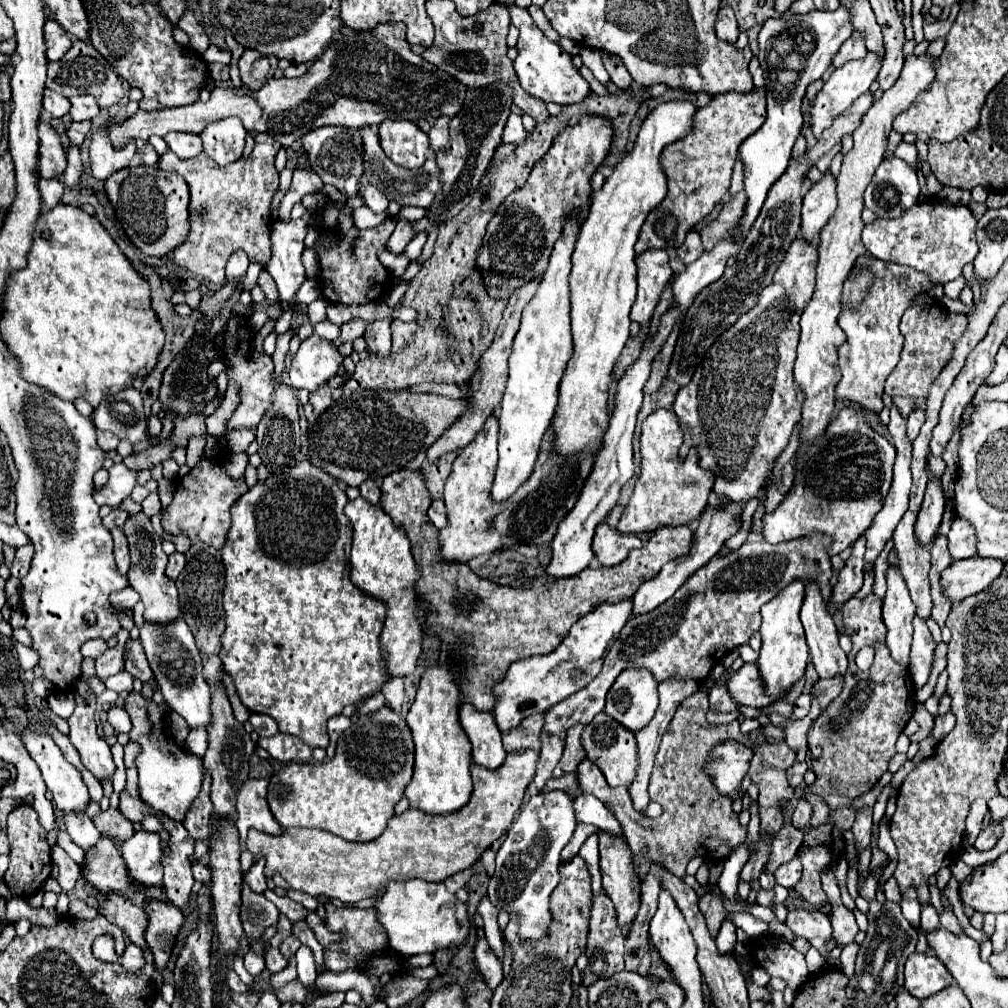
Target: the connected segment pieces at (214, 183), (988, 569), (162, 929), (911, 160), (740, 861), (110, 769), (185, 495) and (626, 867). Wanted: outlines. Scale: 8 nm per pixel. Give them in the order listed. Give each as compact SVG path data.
M257 134L253 152L247 158L239 158L237 162L225 168L217 166L207 154L199 154L193 160L181 160L173 152L167 152L159 158L159 168L181 174L187 180L189 190L191 190L191 204L189 204L191 230L189 230L187 240L173 252L173 260L179 266L195 272L201 280L207 280L215 286L223 286L225 284L225 264L235 250L243 250L251 262L257 262L263 268L269 264L269 250L271 250L269 230L273 226L273 222L269 220L269 208L271 208L273 194L279 190L279 172L275 170L273 160L279 148L281 144L275 142L269 134Z
M973 556L967 560L953 560L941 574L941 586L951 602L959 602L991 586L991 582L1003 572L1003 562L995 558Z
M149 902L145 906L149 924L147 924L147 944L153 952L153 958L159 966L159 970L165 968L169 956L171 956L171 948L175 944L175 936L179 932L179 926L183 924L183 914L177 906L173 904L165 904L165 902Z
M901 142L901 144L897 146L897 150L895 150L895 156L901 158L901 160L905 160L905 162L917 172L917 148L915 148L915 144L905 144L905 142Z
M739 848L735 850L737 854L731 854L731 860L725 860L725 866L723 866L723 872L721 872L721 878L717 882L717 886L723 890L723 894L731 900L731 902L739 902L739 896L737 896L737 884L739 884L739 872L741 868L745 866L745 862L749 860L749 848Z
M87 692L83 696L75 694L75 712L71 714L69 722L69 740L77 748L81 762L85 768L99 780L113 780L115 762L109 750L109 744L95 732L95 694Z
M203 456L199 466L195 466L185 478L175 482L173 502L161 514L163 528L173 536L181 532L187 534L193 544L209 542L213 548L221 550L225 546L225 538L231 526L231 506L243 492L247 492L243 480L231 480L225 474L219 460L211 460L209 456Z
M597 832L597 834L599 834L599 856L601 856L599 864L601 864L601 874L603 874L603 888L605 888L605 894L615 904L617 924L621 926L623 934L627 936L633 920L637 918L639 898L641 898L641 890L639 890L641 882L637 882L637 872L635 872L635 866L633 866L633 854L631 854L631 850L629 850L629 846L623 838L611 836L607 832Z

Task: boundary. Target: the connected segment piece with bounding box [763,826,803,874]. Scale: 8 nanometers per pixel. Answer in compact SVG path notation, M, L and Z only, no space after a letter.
M783 826L783 830L779 830L779 834L773 840L773 848L763 872L773 874L777 866L789 862L797 854L797 848L801 846L801 842L803 842L803 832L799 828Z

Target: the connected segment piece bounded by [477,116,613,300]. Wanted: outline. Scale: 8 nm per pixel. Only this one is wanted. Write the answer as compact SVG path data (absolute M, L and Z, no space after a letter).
M583 116L579 124L559 132L549 152L533 166L523 188L507 196L499 206L477 252L477 272L485 278L489 298L505 300L517 286L543 276L553 244L561 238L565 222L577 216L581 224L589 214L591 178L607 158L613 126L599 116Z

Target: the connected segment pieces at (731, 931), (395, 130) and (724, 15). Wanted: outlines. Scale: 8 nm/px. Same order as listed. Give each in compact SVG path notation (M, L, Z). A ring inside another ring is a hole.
M723 922L715 941L721 954L733 954L737 942L736 927L731 922Z
M385 120L379 124L381 148L403 168L421 168L429 152L429 136L411 120Z
M723 6L717 14L717 22L715 22L715 28L717 28L717 36L727 40L727 42L737 42L737 36L739 36L739 26L737 26L737 18L733 14L733 10L729 10L729 6Z

